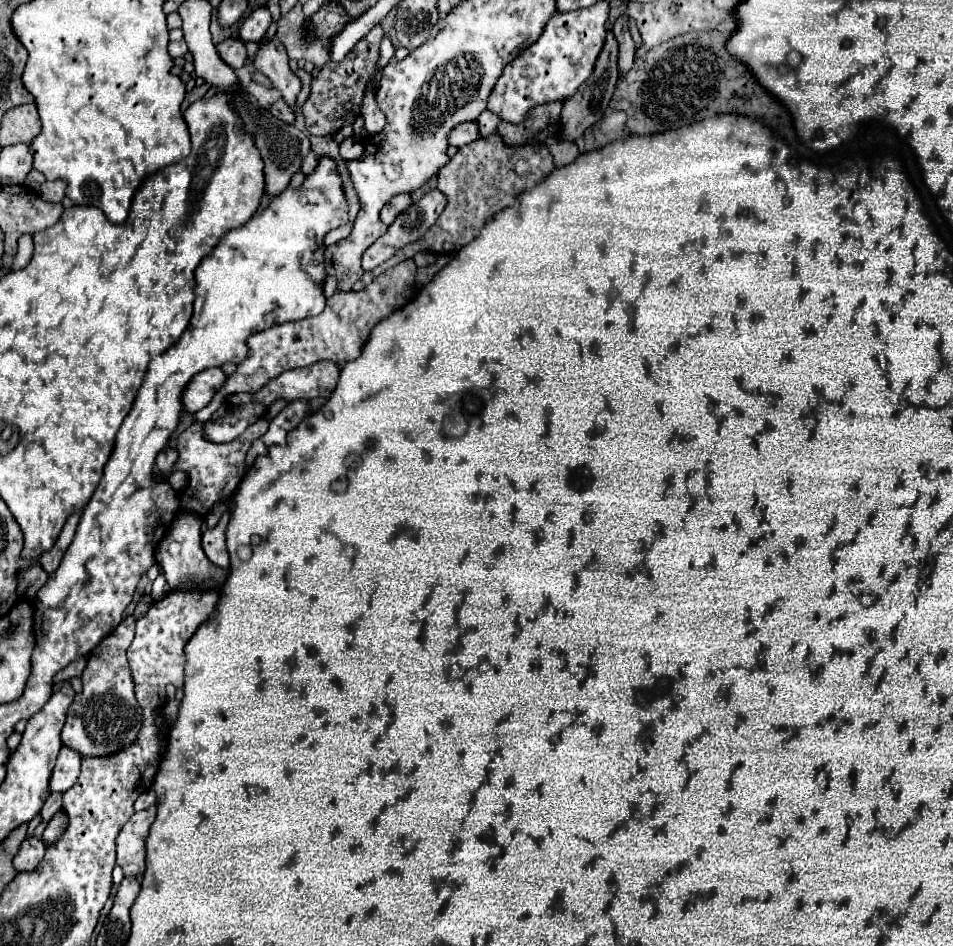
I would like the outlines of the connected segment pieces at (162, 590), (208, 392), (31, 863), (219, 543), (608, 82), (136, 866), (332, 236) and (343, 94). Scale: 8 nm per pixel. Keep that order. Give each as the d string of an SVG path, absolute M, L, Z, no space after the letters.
M160 573L160 575L156 577L156 581L152 583L152 593L150 593L150 595L152 595L152 599L154 599L154 601L158 601L158 599L162 599L168 591L170 591L170 587L168 587L168 583L166 583L164 575Z
M214 367L214 369L204 369L198 375L192 377L192 381L188 383L188 387L184 389L180 401L184 405L184 411L188 413L196 413L202 407L206 407L212 399L212 395L216 393L216 389L222 387L224 383L224 373Z
M28 837L22 841L16 857L14 857L14 865L16 865L16 871L32 871L36 869L36 865L42 861L46 853L46 845L40 837Z
M226 511L218 525L214 529L208 529L202 533L202 549L212 561L216 561L216 567L228 567L228 551L226 551L226 525L230 521L230 513Z
M608 29L606 33L606 41L604 41L604 47L596 59L596 65L594 65L594 71L592 75L578 87L578 91L568 97L564 101L564 107L562 107L562 117L560 117L560 135L568 141L576 141L590 125L594 125L596 121L602 119L608 103L610 103L610 97L616 89L616 83L620 81L620 69L618 69L618 43L614 39L614 33L612 29Z
M152 805L144 811L136 811L116 837L118 865L126 877L136 877L146 869L146 837L156 817L157 808Z
M348 223L348 225L344 225L344 227L336 227L336 229L332 229L332 231L326 233L326 237L324 237L324 245L328 247L328 245L332 245L332 241L346 239L346 237L348 237L348 229L352 229L352 223Z
M376 25L368 35L364 35L352 49L344 61L330 61L326 63L320 73L312 79L312 91L308 101L302 105L302 115L306 119L306 127L312 135L324 137L328 133L334 133L350 123L360 115L360 105L364 97L364 87L368 85L370 77L376 73L376 61L380 55L380 41L382 41L382 27Z

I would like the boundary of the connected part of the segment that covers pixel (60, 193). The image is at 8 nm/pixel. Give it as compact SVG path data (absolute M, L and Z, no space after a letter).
M46 181L40 189L40 197L48 203L60 203L66 191L66 183L64 181Z

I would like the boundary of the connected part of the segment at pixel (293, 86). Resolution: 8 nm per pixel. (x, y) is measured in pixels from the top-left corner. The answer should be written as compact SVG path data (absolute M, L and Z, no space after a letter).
M276 37L262 43L258 53L254 57L248 57L248 61L258 73L264 73L266 77L272 79L274 87L282 93L284 101L290 107L296 105L296 95L300 91L300 79L296 77L296 73L290 71L286 49Z

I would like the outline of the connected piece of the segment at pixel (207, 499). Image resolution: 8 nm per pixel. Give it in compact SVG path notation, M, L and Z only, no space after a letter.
M260 419L254 425L250 425L244 435L236 437L236 441L230 441L228 445L208 445L208 441L204 441L204 437L202 437L202 423L192 423L176 441L178 461L176 461L174 469L188 473L188 485L180 493L182 507L186 511L192 511L192 513L204 517L216 501L232 497L240 479L246 473L244 459L246 459L246 453L248 453L252 441L262 437L266 431L268 431L268 421Z

